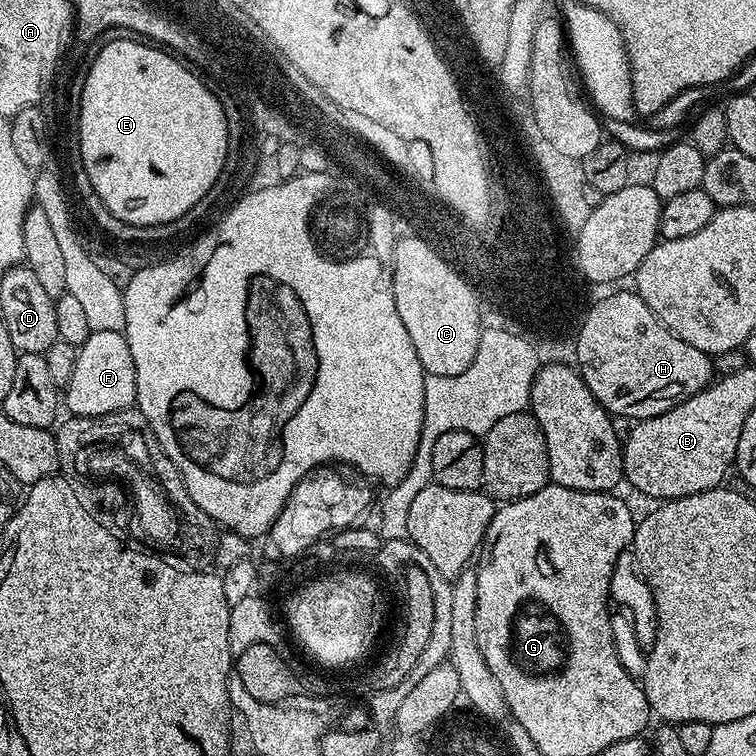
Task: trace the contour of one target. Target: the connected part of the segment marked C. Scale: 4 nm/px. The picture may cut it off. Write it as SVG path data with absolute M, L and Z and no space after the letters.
M416 234L401 235L392 252L392 281L398 318L414 342L418 362L430 376L457 376L474 362L482 331L477 289Z

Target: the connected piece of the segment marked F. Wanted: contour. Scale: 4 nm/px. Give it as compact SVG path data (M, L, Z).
M114 330L91 331L83 345L78 348L74 362L74 375L70 378L67 388L63 389L62 400L69 408L67 411L74 416L101 416L130 408L136 402L136 371L134 358L130 354L128 339L123 332Z

